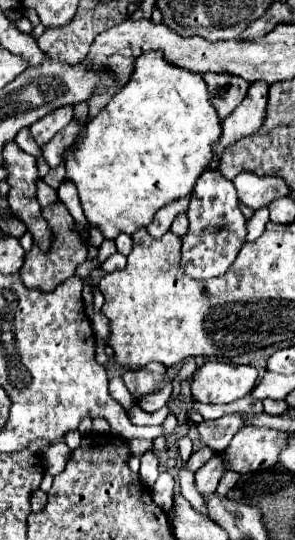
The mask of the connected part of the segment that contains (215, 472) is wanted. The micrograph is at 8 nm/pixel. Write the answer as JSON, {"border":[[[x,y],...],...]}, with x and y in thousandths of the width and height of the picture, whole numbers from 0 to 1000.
{"border":[[[725,835],[719,850],[664,872],[664,902],[671,902],[671,909],[685,917],[692,913],[725,913],[732,902],[739,902],[739,891],[753,887],[759,876],[766,876],[759,835]]]}

